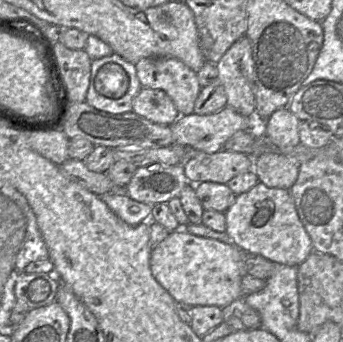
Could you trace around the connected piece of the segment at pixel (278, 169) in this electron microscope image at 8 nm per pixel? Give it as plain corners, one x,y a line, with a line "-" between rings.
265,153
254,160
253,170
264,185
290,190
298,178
299,166
282,154

